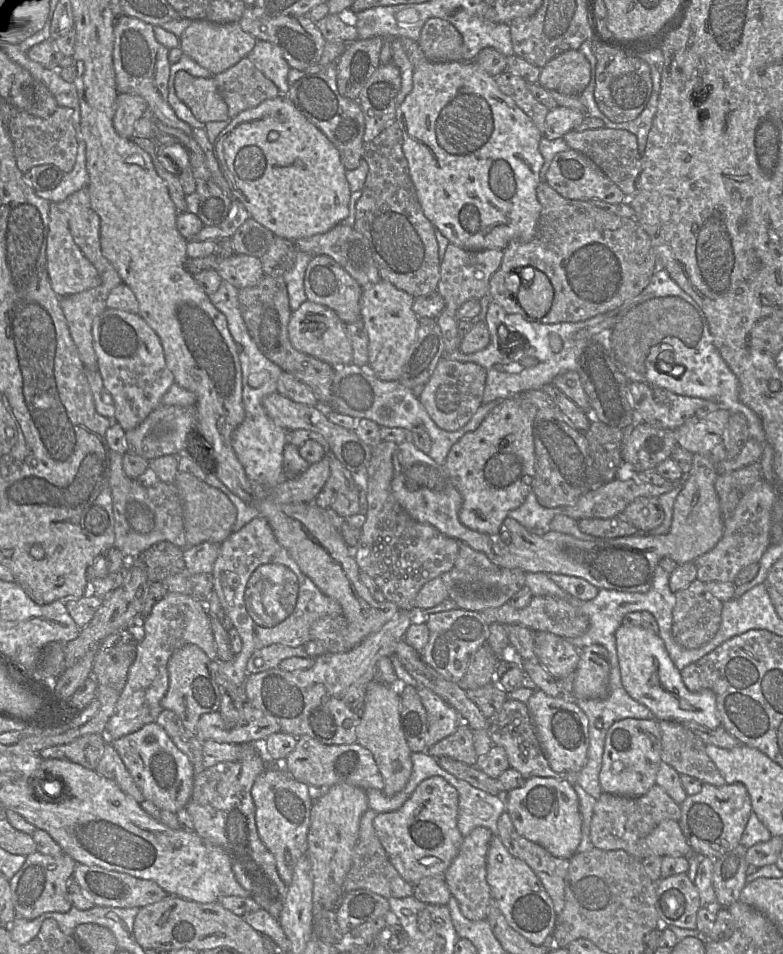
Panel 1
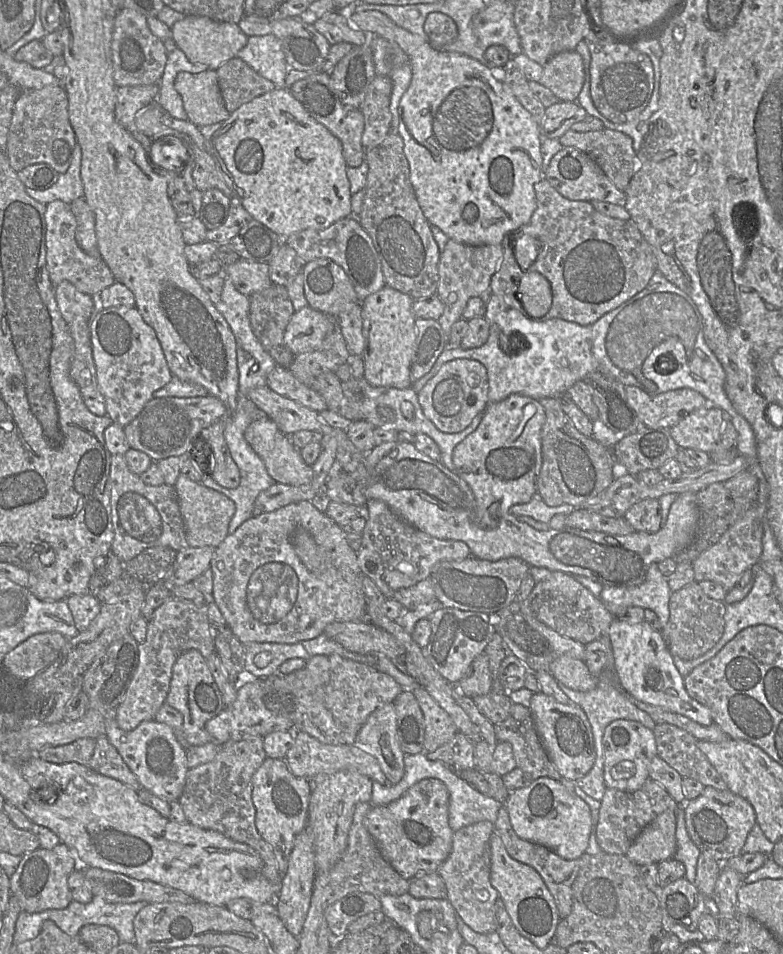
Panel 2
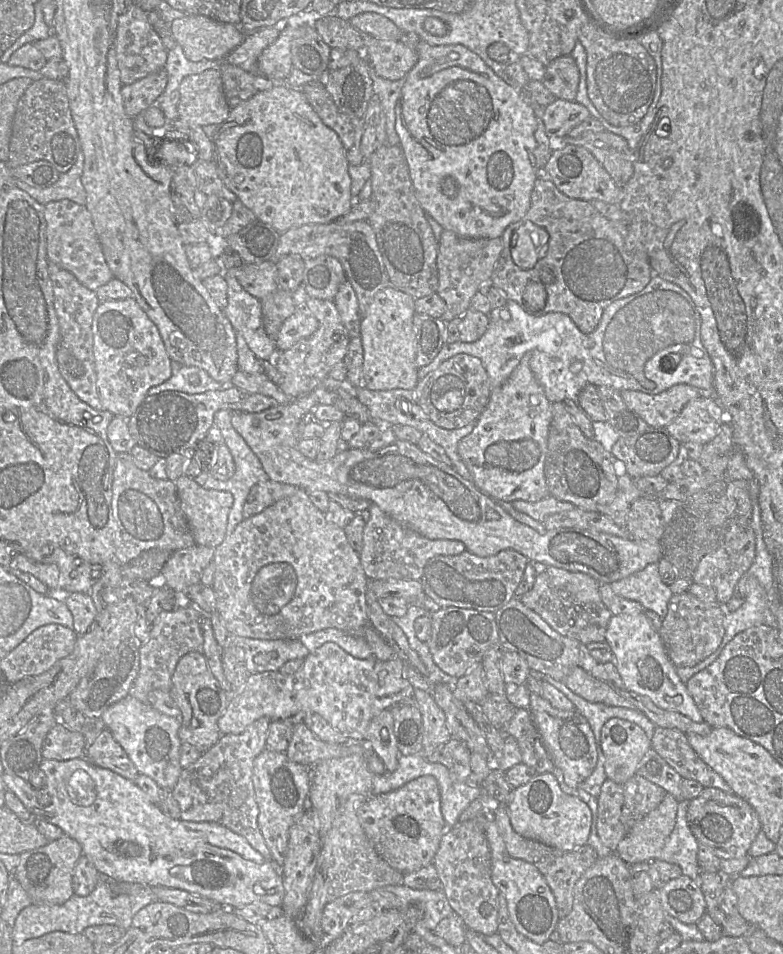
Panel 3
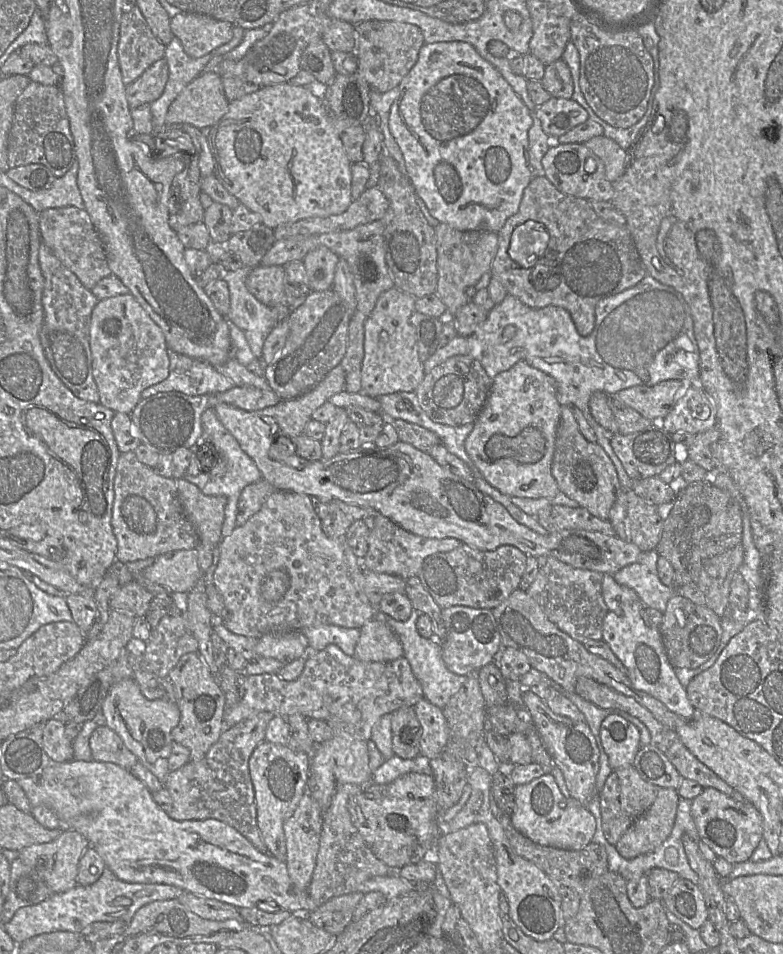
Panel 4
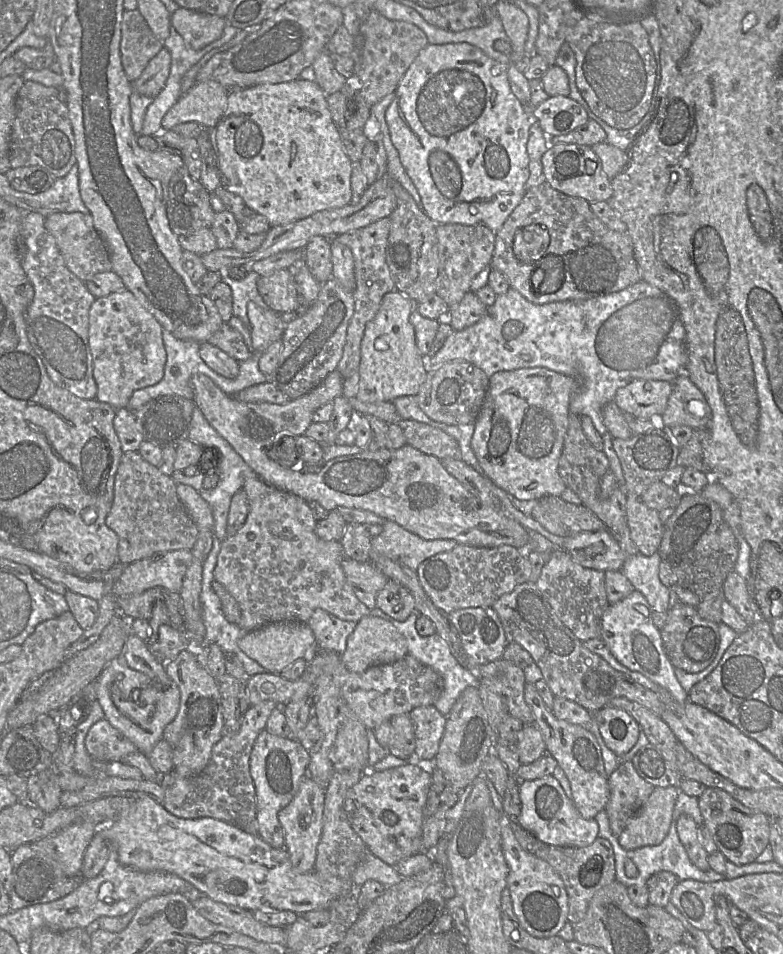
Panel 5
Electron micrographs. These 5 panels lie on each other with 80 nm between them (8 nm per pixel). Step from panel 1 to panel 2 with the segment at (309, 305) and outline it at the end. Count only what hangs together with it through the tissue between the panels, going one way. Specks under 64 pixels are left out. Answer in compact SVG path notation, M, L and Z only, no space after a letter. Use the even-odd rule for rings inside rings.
M309 306L295 311L284 333L284 342L294 355L314 351L334 328L334 319Z

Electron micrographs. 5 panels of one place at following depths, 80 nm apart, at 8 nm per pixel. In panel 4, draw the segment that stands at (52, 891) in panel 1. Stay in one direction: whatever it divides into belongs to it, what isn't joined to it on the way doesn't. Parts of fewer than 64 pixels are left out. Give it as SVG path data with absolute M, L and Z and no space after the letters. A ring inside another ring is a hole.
M65 830L53 841L33 844L23 848L19 857L53 891L63 893L77 885L78 865L83 853L89 847L88 840L75 830Z

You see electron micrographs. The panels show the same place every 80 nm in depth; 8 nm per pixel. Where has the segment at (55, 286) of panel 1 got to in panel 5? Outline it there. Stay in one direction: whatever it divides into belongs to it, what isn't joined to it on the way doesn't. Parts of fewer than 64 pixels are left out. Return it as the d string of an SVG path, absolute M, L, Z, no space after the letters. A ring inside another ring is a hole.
M53 213L45 217L45 228L54 237L68 269L84 283L97 273L112 270L108 250L94 227L90 213Z

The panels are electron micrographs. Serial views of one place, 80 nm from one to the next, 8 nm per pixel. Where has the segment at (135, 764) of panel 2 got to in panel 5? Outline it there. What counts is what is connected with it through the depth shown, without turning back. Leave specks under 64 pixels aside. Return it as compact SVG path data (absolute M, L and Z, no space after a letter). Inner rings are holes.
M123 656L115 658L102 670L97 678L97 701L102 706L105 718L124 736L126 736L146 756L154 746L163 739L165 727L176 717L180 707L180 690L172 683L166 689L158 689L153 681L144 673L131 669L124 661Z

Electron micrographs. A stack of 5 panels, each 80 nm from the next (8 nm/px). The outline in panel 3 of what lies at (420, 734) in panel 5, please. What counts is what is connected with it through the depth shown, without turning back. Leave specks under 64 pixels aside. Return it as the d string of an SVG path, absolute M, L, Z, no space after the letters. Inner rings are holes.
M414 689L414 698L422 716L422 755L428 756L447 743L452 738L452 735L448 729L443 710L436 704L429 693Z

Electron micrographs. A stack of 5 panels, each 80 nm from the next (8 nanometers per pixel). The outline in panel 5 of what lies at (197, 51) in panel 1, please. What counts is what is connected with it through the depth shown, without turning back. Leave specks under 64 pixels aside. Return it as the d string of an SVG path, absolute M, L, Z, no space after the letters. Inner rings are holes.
M179 7L171 15L171 25L186 45L200 50L219 39L227 24L225 18Z

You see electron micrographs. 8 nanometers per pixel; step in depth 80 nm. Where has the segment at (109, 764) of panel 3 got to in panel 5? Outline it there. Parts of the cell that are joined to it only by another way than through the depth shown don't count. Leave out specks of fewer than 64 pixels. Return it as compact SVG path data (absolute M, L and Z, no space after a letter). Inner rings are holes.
M106 718L97 721L87 733L85 747L92 759L99 762L122 761L136 746Z

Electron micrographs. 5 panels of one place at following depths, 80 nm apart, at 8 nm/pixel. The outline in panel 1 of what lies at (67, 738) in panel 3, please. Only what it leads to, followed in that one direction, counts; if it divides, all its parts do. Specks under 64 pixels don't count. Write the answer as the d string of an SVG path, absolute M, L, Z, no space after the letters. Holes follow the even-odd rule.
M87 734L75 741L42 749L39 755L44 759L60 759L96 770L105 747L105 734Z

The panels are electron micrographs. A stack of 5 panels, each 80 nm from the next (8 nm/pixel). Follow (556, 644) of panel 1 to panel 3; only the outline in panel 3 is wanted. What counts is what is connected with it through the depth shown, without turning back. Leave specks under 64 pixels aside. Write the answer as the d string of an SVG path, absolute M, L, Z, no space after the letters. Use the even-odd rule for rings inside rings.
M575 667L570 671L564 684L589 702L635 709L633 703L621 696L609 684L593 677L580 667Z

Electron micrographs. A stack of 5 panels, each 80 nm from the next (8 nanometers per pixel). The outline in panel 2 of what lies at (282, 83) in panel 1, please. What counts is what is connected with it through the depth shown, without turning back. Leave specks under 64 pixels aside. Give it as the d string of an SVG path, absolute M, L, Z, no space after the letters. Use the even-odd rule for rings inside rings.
M268 34L249 37L246 46L238 52L237 58L246 62L260 76L272 81L276 88L287 88L285 79L289 66L282 49L281 41L276 36Z

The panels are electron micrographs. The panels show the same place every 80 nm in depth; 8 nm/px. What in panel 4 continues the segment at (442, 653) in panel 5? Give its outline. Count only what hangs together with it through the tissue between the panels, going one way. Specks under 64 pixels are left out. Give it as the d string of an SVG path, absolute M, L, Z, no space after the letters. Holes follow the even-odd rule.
M377 607L375 619L381 619L385 622L397 635L400 640L404 654L403 656L409 661L412 672L420 683L424 698L440 709L443 709L449 702L450 698L458 692L461 686L466 682L468 676L455 674L448 670L442 659L441 642L436 638L424 638L419 635L416 622L422 612L413 608L408 620L398 621L391 616L384 614Z

